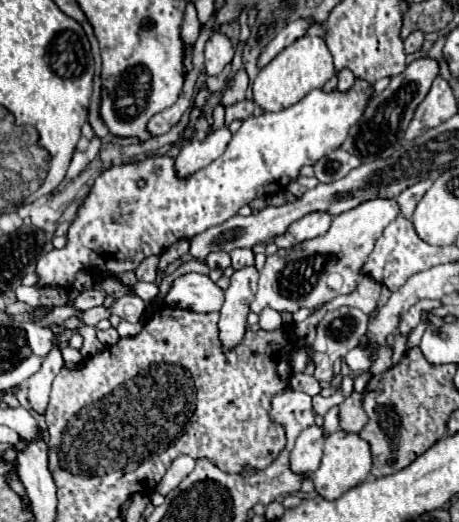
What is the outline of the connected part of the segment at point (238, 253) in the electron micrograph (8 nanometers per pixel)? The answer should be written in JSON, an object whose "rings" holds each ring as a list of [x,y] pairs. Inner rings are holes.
{"rings":[[[233,249],[229,255],[231,255],[231,267],[233,269],[241,269],[249,263],[255,263],[255,255],[251,249]]]}

